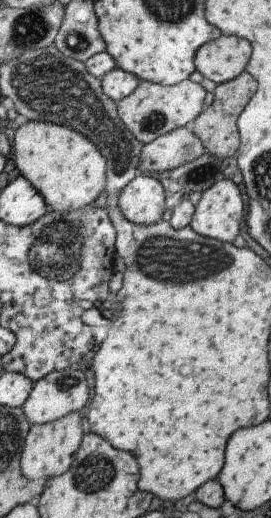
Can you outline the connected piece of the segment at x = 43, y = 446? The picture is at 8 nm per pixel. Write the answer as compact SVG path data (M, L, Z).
M78 411L65 414L50 422L29 425L19 458L20 472L30 480L47 479L66 472L80 444L82 432L84 430Z

